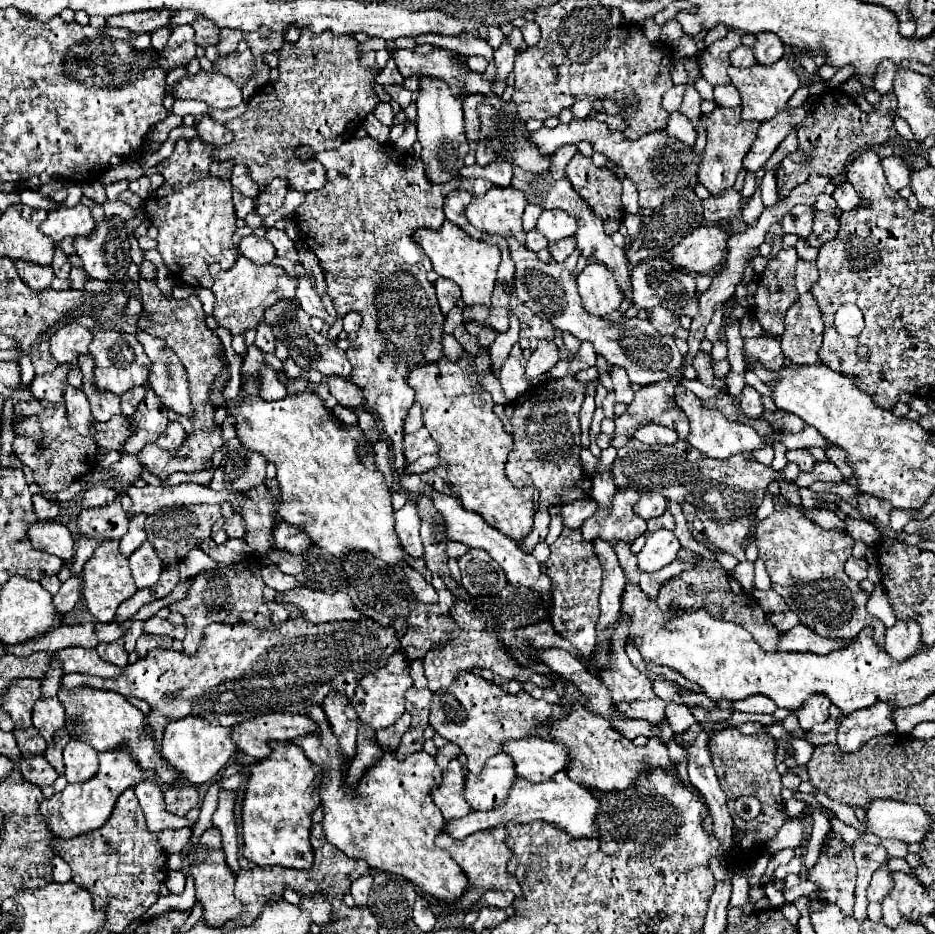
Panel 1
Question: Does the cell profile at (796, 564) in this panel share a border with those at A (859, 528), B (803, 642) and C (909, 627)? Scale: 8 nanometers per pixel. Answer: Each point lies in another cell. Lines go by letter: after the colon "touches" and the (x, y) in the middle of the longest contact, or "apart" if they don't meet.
A: touches (850, 535)
B: touches (822, 636)
C: touches (885, 638)

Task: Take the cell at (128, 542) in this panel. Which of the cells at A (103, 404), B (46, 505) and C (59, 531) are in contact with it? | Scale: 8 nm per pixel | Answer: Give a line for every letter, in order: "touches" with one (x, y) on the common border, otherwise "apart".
A: apart
B: apart
C: apart

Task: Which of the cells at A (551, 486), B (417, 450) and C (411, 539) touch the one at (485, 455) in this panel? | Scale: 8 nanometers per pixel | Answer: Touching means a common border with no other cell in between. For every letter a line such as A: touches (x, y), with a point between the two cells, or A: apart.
A: touches (505, 465)
B: touches (431, 437)
C: apart

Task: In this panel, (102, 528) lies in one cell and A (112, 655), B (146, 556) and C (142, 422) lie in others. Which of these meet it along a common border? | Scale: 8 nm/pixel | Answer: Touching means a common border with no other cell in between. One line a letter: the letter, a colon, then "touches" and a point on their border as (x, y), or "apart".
A: apart
B: apart
C: apart

